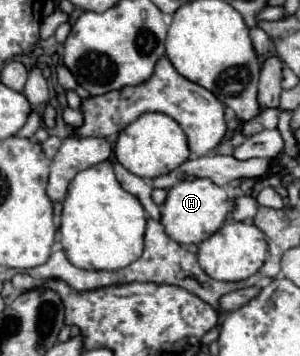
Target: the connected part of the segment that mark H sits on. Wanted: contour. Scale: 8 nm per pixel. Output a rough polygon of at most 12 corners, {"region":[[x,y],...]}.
{"region":[[210,179],[180,181],[162,209],[180,245],[202,243],[232,203]]}

